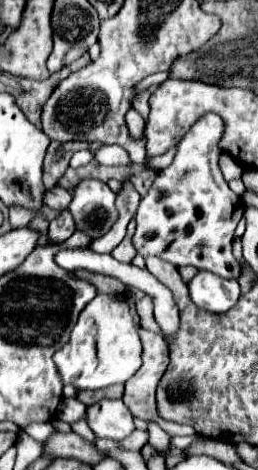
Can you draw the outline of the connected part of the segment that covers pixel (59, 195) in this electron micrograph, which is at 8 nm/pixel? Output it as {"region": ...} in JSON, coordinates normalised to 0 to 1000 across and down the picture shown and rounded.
{"region":[[[198,398],[174,406],[174,436],[213,449],[252,449],[275,432],[275,411],[244,398]]]}

